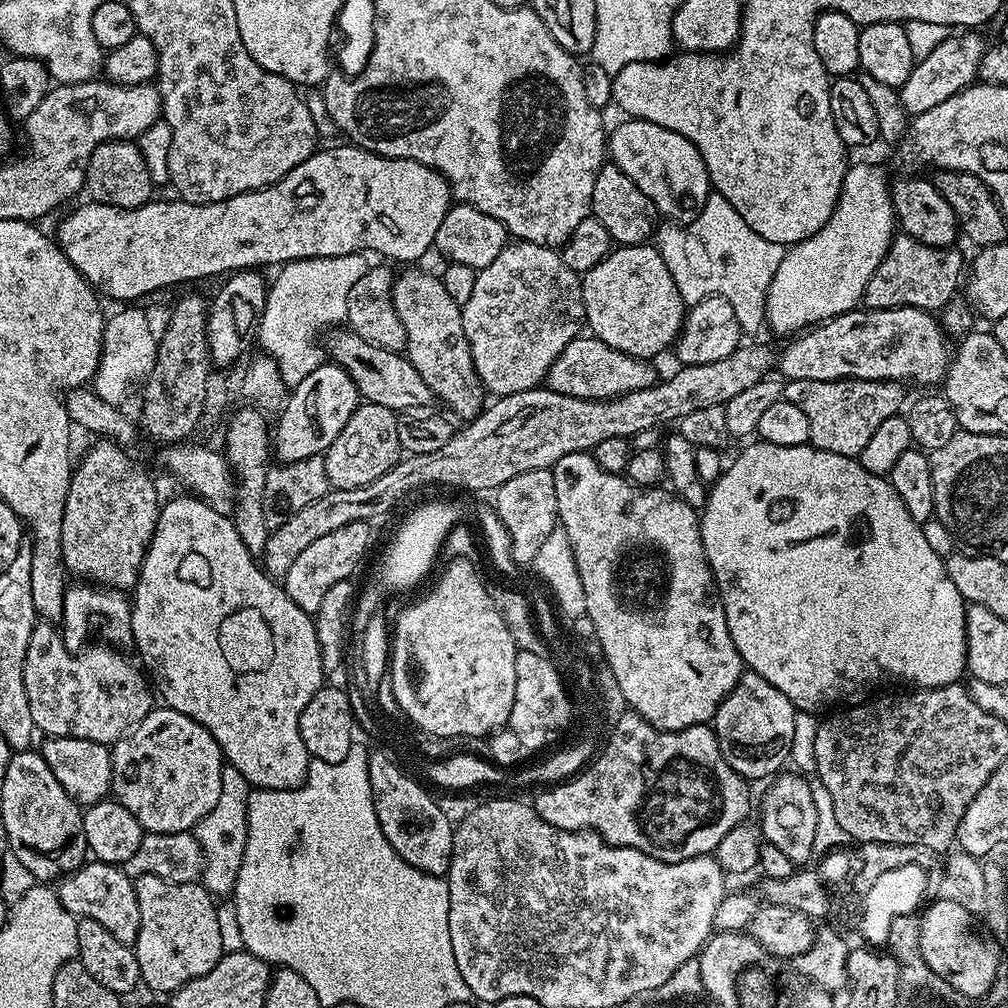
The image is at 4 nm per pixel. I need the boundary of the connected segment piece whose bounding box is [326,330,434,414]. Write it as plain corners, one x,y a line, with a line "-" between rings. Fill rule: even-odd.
351,330
333,331
326,343
326,352
331,363
339,364
348,372
357,387
359,395
369,404
386,406
394,413
403,414
411,408
432,408
434,397
430,386
422,382
422,374
414,370
407,355
391,352
377,344
366,342
-
336,332
336,333
335,333

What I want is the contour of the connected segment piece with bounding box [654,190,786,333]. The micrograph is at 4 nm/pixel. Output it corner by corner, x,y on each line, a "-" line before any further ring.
709,191
706,202
691,220
661,223
654,244
660,249
685,305
697,304
708,296
721,296
734,306
734,314
745,333
765,327
767,294
786,248
778,242
766,242
762,234
750,230
746,218
720,192

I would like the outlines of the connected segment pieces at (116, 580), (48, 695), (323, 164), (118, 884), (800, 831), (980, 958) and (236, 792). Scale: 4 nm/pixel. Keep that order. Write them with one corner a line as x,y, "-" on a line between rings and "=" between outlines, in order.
100,438
95,441
96,445
81,458
80,464
75,465
72,473
72,481
70,482
70,490
66,494
66,506
64,507
64,513
62,514
62,558
64,559
64,567
69,573
72,572
84,582
91,582
101,586
107,586
110,588
116,588
119,590
132,590
135,589
138,578
140,577
140,571
142,570
142,562
144,561
144,555
146,550
150,546
152,541
152,535
156,529
156,520
160,517
160,510
162,507
162,499
156,493
156,484
127,456
125,449
121,445
113,442
108,438
=
37,622
34,626
30,634
30,646
26,646
24,681
26,698
30,702
32,727
37,733
44,732
45,737
86,738
101,742
115,742
140,724
142,718
146,718
146,714
152,712
154,688
149,677
135,663
132,665
124,657
123,651
112,646
92,647
85,646
78,652
72,652
64,645
64,637
53,623
=
343,142
337,148
324,148
313,152
306,162
294,166
276,184
268,185
262,189
250,190
246,193
236,194
224,201
210,202
209,204
191,204
179,198
172,200
159,200
153,198
147,204
137,208
115,208
95,202
87,202
81,208
76,208
60,224
60,229
54,232
60,249
70,258
70,262
96,289
101,297
109,296
112,300
126,300
122,302
136,302
139,296
148,296
159,288
168,288
171,284
188,284
191,280
204,280
207,276
220,276
239,272
241,270
260,270
263,264
276,264
283,266
290,260
308,260
311,256
341,256
342,254
373,254
381,252
392,260
408,260
404,262
420,262
420,259
429,251
433,251
438,226
442,226
442,218
446,218
448,209
454,203
454,197
448,181
442,173
435,168
428,168
422,162
414,162
406,158
386,158
382,154
374,154
365,148
357,148
351,142
=
97,859
85,862
59,881
58,895
71,916
99,922
114,934
114,938
118,938
118,942
135,945
138,938
138,894
134,880
127,877
120,866
104,864
=
781,771
767,785
769,788
764,792
764,801
758,804
758,831
767,843
778,846
778,850
790,858
792,865
804,866
816,848
816,827
820,824
820,812
816,809
818,800
810,794
808,780
799,771
788,771
=
939,898
933,901
932,905
928,904
919,913
921,916
918,920
921,952
926,965
934,976
942,978
947,987
970,997
975,992
985,994
988,983
994,982
994,978
1001,971
999,958
968,929
970,913
966,909
957,902
=
225,763
222,770
222,794
218,794
214,810
210,810
206,818
197,822
194,829
198,846
204,855
202,883
216,898
224,898
232,893
238,870
242,866
242,854
246,854
249,791
250,785
244,781
242,774
238,774
232,764

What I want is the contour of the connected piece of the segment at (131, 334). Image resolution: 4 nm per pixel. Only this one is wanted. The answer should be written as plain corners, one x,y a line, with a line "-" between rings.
126,306
124,310
107,317
103,332
103,346
100,349
100,364
92,379
93,391
103,401
121,405
132,385
143,383
153,369
157,356
158,336
153,330
147,314
136,308

